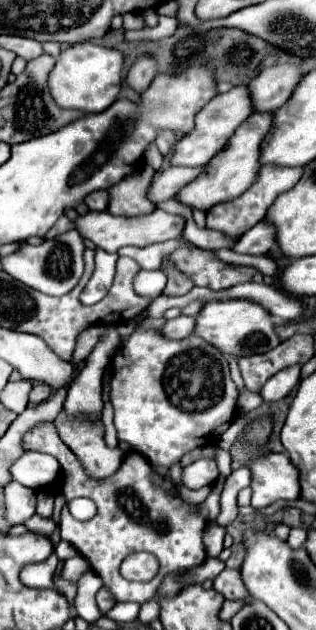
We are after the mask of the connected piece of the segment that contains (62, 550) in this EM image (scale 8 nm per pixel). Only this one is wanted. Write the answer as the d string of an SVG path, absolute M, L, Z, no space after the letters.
M60 540L58 542L58 546L56 546L56 556L60 558L60 560L68 560L68 558L72 558L72 556L76 556L78 552L76 552L76 548L70 544L70 542L66 542L66 540Z

